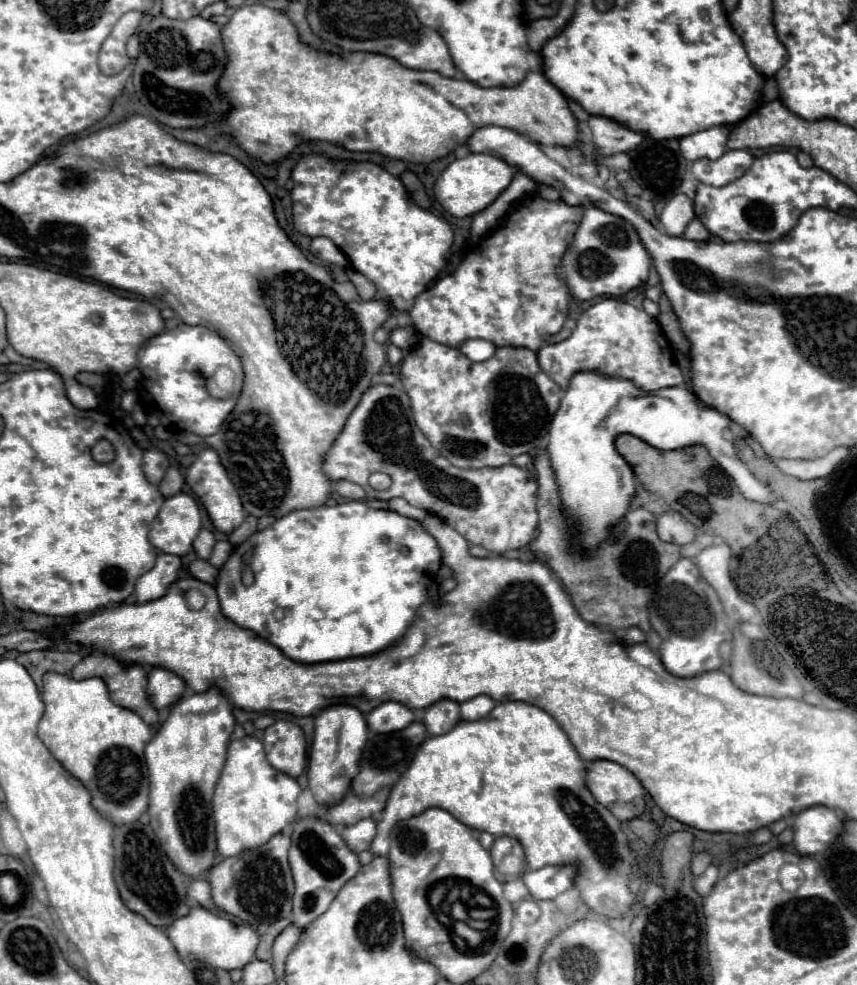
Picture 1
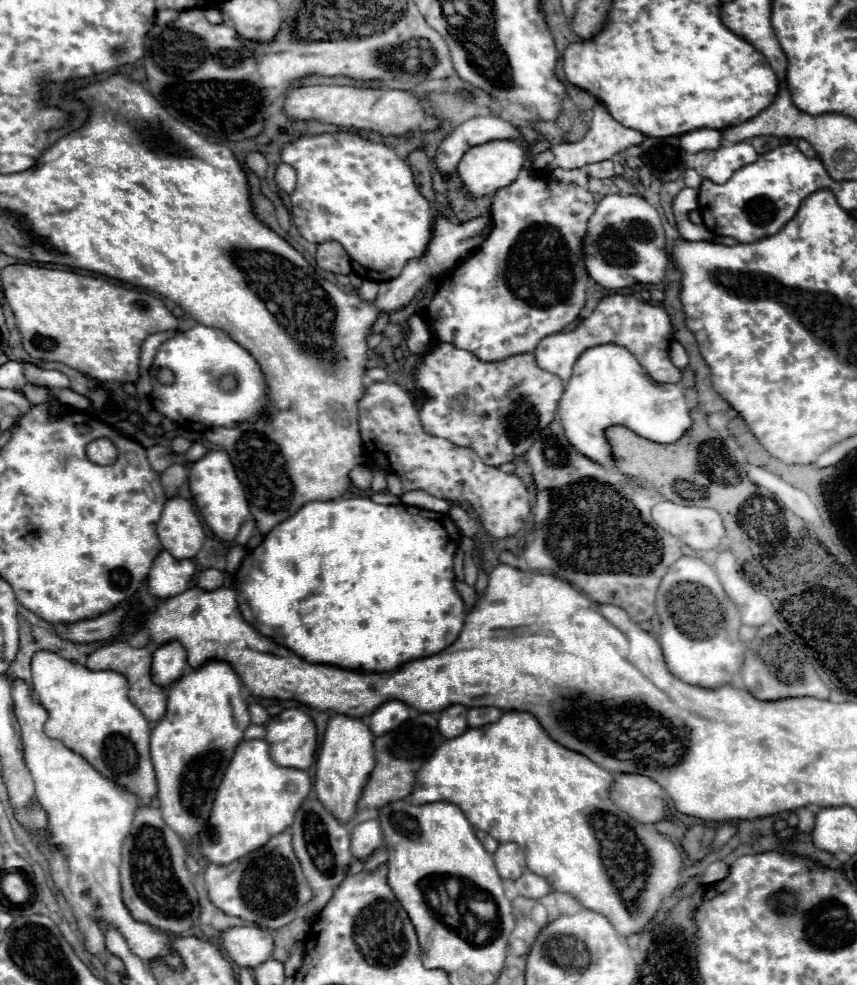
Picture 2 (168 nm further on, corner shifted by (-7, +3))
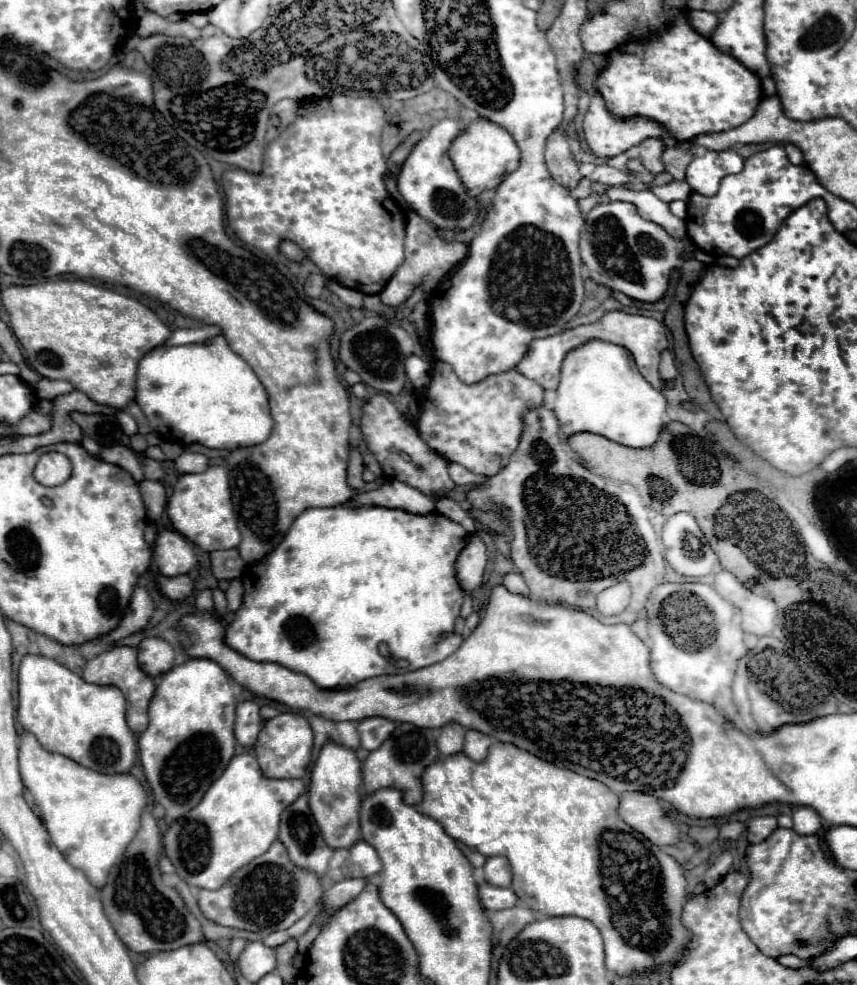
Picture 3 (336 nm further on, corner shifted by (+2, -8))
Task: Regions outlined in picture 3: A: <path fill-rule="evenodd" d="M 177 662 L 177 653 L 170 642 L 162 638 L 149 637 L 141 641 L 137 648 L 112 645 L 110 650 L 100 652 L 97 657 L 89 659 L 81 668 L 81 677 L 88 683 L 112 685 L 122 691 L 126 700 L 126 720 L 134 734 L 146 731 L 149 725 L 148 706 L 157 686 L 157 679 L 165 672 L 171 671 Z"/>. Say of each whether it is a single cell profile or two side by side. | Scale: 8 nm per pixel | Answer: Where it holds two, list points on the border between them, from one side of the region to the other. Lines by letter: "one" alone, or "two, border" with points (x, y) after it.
A: two, border (137, 648), (136, 658), (139, 667), (145, 674), (156, 679)

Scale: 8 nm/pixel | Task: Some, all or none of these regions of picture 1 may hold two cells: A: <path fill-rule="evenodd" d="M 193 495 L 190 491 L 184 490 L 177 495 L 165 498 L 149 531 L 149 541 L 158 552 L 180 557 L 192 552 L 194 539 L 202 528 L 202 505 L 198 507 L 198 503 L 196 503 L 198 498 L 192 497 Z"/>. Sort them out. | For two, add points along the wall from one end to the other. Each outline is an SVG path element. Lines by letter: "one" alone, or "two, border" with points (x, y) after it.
A: one

